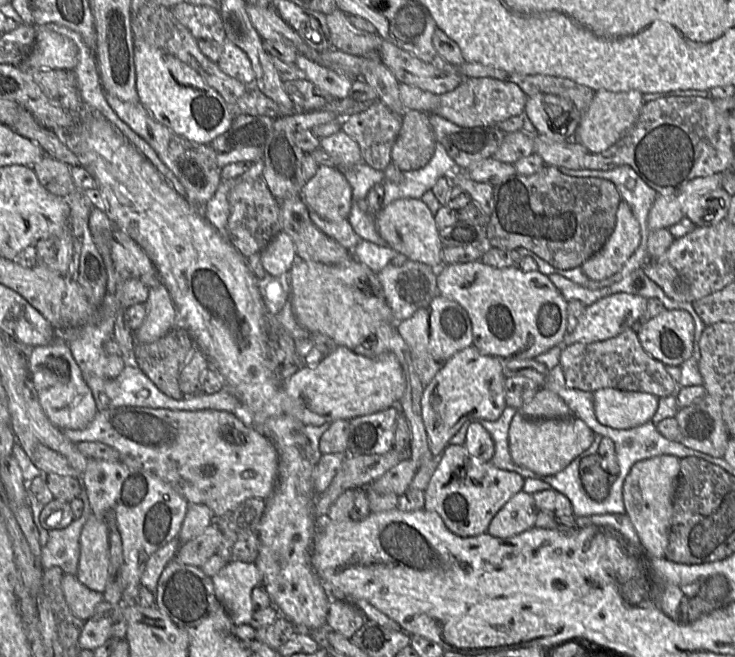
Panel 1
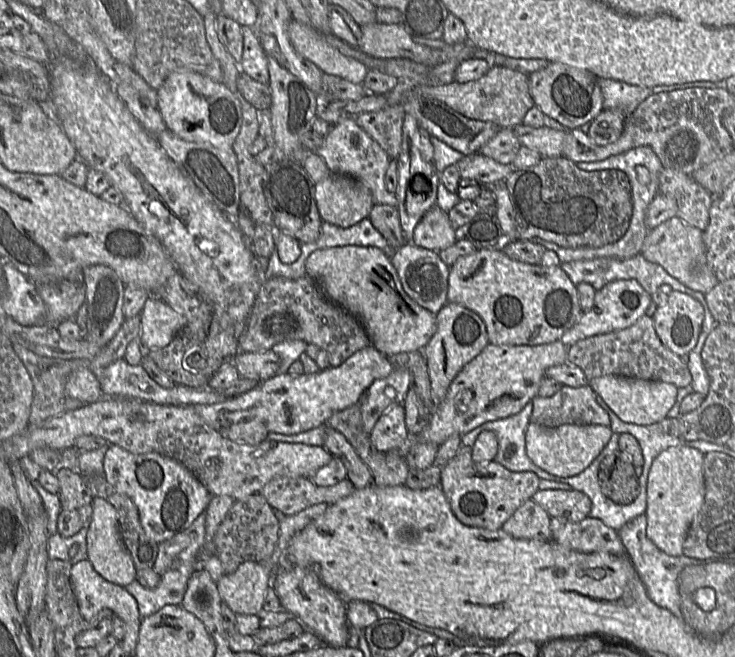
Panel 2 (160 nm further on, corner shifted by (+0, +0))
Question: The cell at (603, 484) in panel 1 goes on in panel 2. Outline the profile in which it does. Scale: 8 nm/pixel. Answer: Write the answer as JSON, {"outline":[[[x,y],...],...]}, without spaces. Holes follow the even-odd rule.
{"outline":[[[619,450],[607,455],[600,463],[598,482],[602,493],[618,505],[629,505],[639,495],[639,477],[631,458]]]}

